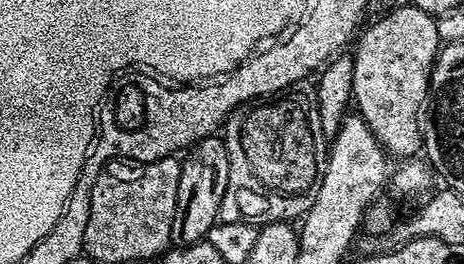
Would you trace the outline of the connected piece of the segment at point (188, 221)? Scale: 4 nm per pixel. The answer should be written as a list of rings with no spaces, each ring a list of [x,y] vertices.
[[[223,136],[204,137],[183,154],[178,179],[178,199],[175,201],[174,220],[171,223],[171,239],[175,246],[184,248],[203,240],[217,224],[229,175],[230,159]]]

